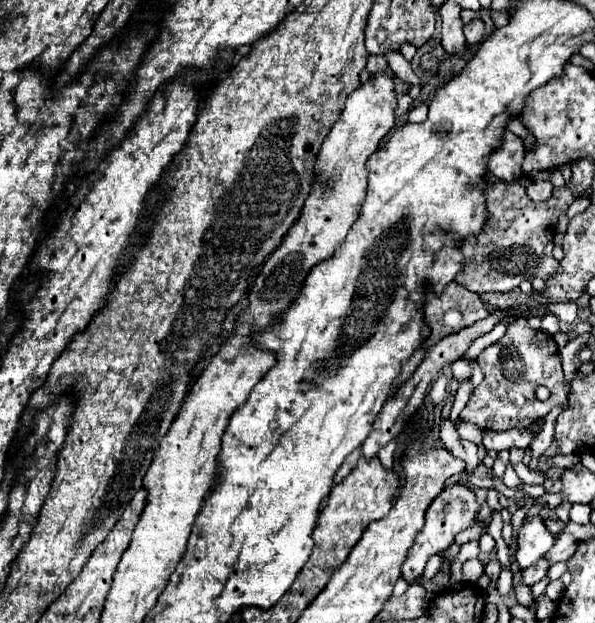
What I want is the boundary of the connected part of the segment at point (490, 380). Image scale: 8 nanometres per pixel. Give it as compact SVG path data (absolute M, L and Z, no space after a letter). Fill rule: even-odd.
M508 320L506 334L492 346L480 352L478 364L484 372L484 382L474 388L466 408L460 418L464 422L474 422L482 430L510 430L516 426L530 426L532 420L544 418L554 406L566 408L566 396L570 388L562 382L562 366L558 356L558 346L550 334L544 330L532 330L522 320ZM546 386L550 390L548 400L536 398L536 388Z

